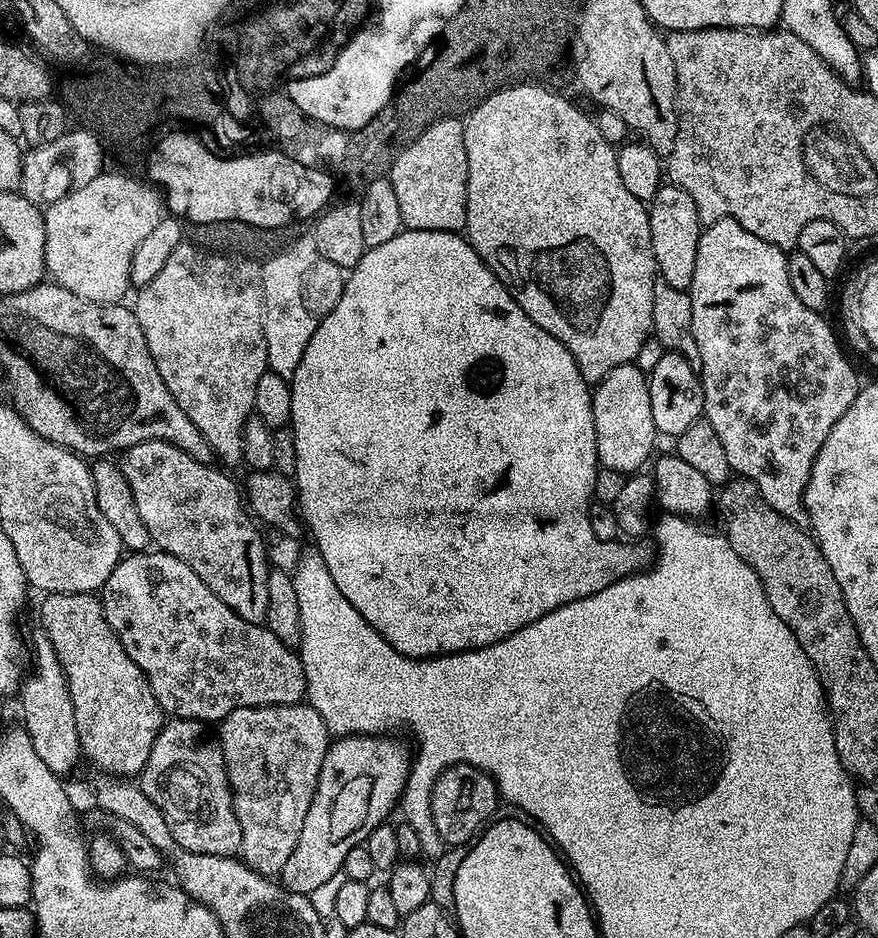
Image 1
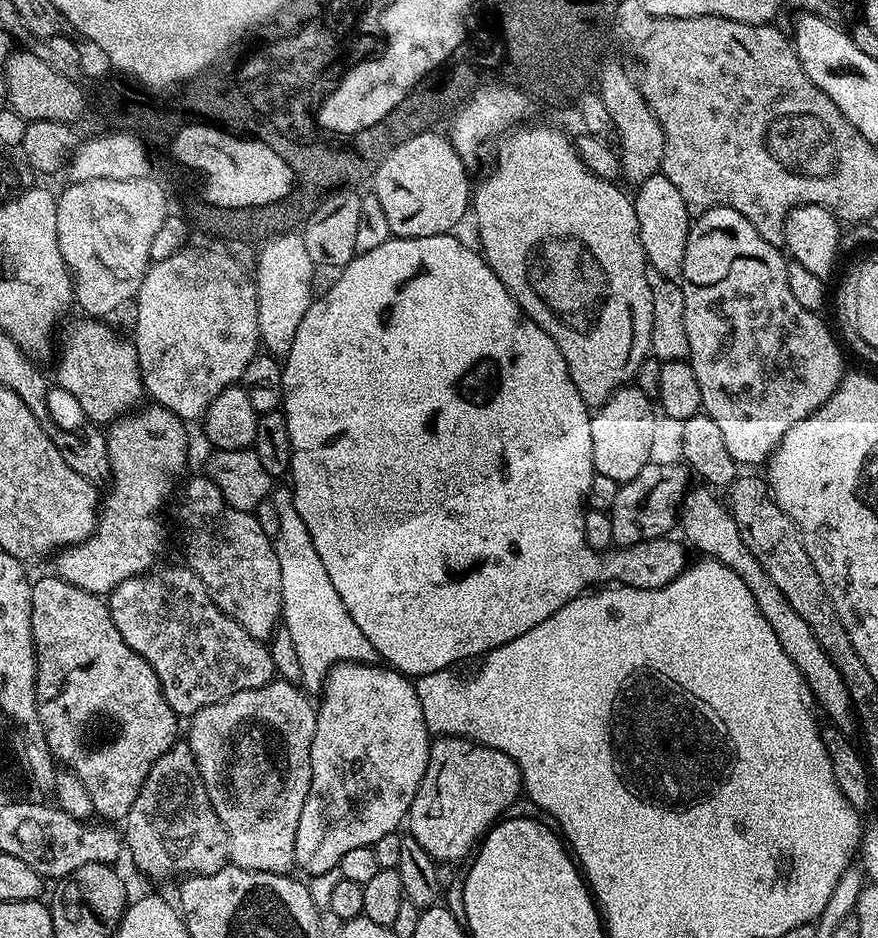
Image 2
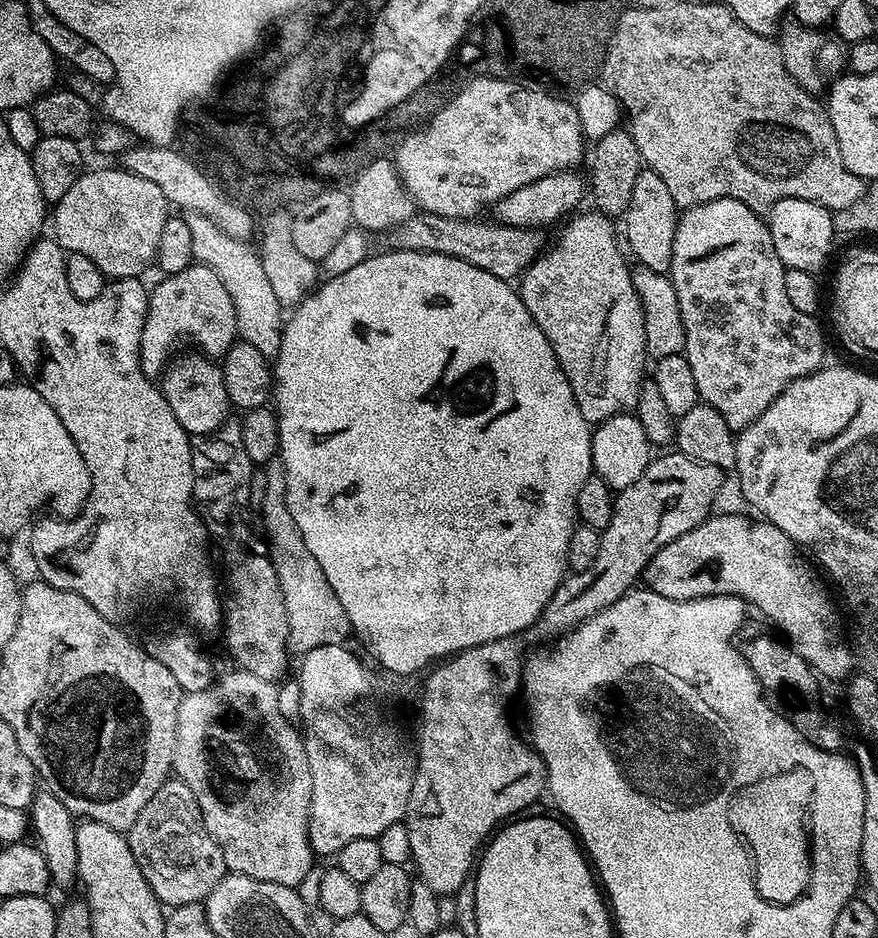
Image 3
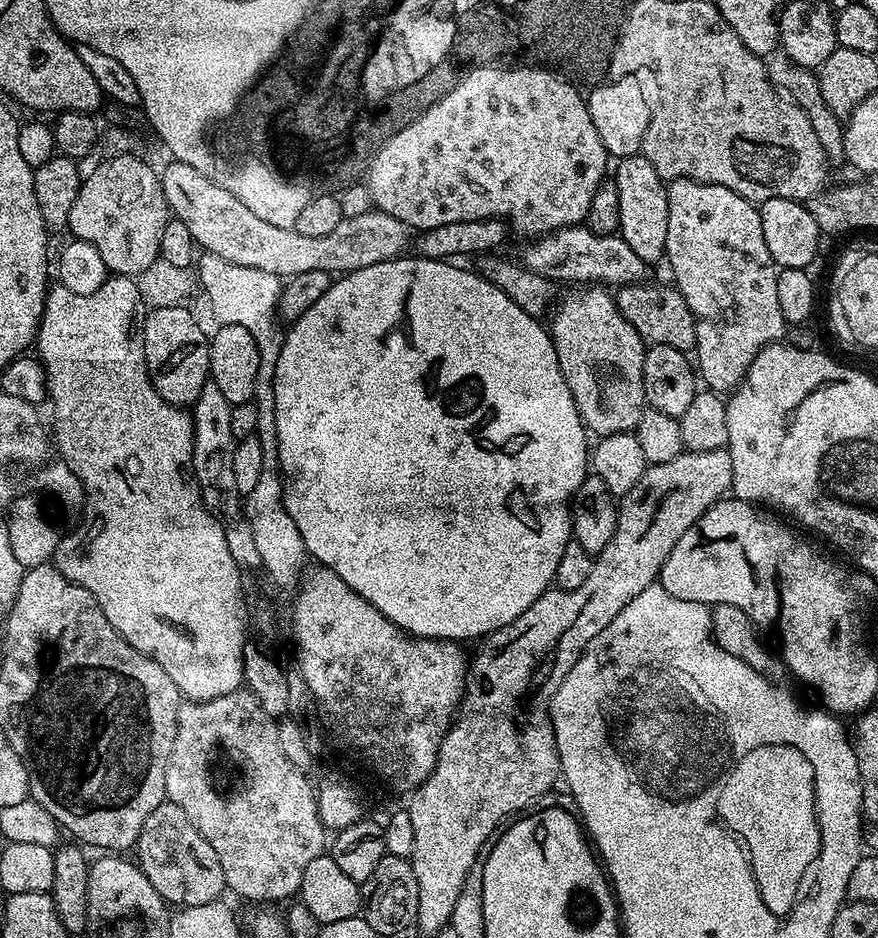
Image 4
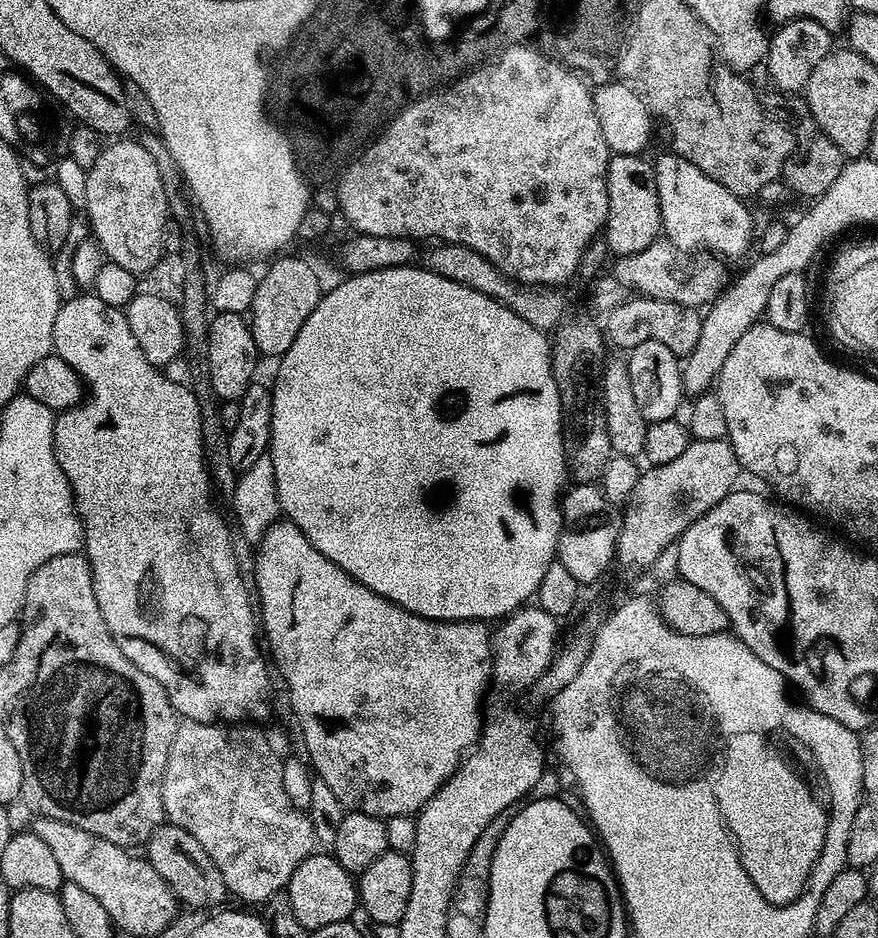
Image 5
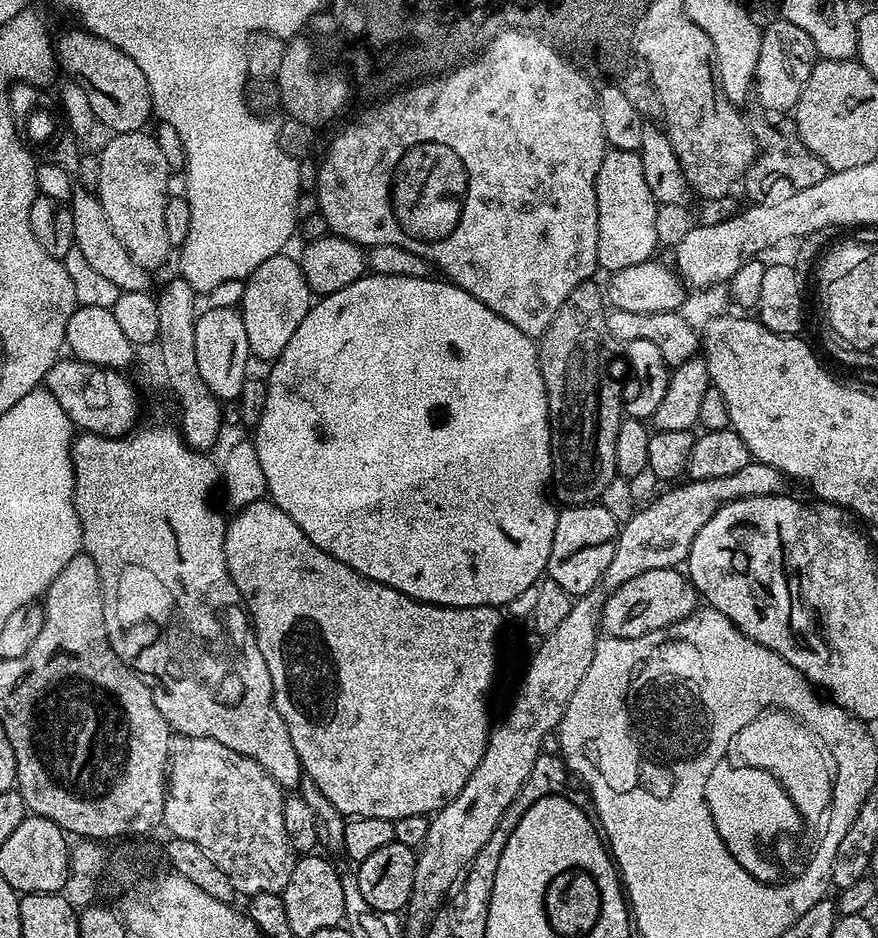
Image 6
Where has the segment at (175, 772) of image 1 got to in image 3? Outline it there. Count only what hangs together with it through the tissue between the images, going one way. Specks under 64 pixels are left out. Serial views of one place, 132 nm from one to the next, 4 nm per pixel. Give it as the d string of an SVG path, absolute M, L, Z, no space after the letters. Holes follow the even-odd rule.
M175 778L167 780L158 790L158 794L154 794L154 798L150 798L146 806L142 806L142 814L138 814L134 826L128 829L126 835L130 850L146 882L150 882L150 890L154 890L161 905L169 909L187 904L199 904L207 900L214 886L218 886L218 882L222 882L222 878L228 872L218 842L210 838L210 830L206 830L202 822L202 810L198 810L198 798L194 798L194 790L190 790L190 786L186 786L186 782L181 780Z

